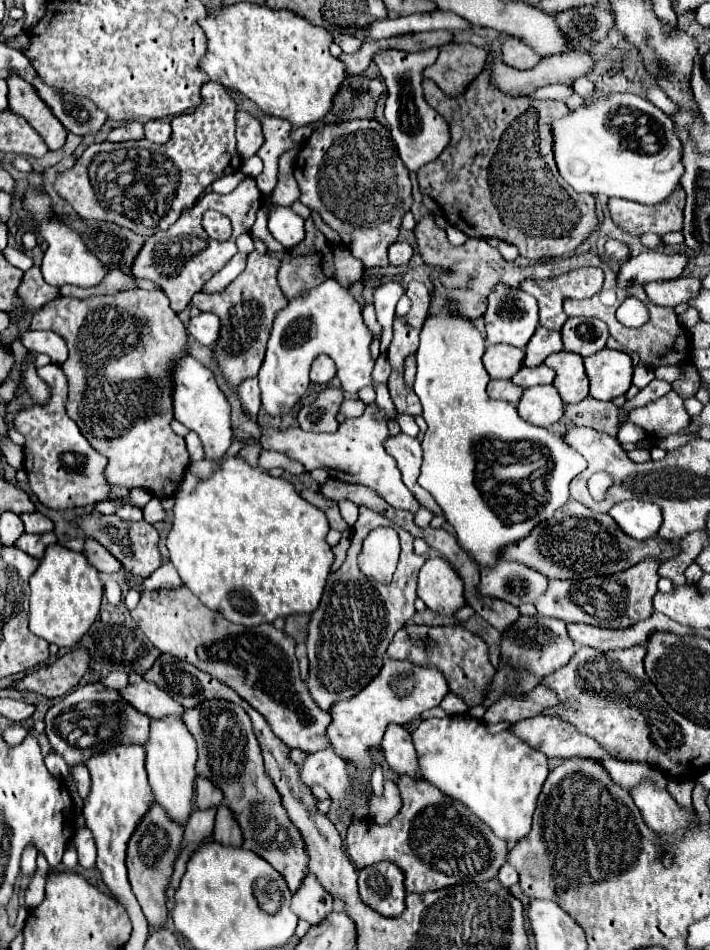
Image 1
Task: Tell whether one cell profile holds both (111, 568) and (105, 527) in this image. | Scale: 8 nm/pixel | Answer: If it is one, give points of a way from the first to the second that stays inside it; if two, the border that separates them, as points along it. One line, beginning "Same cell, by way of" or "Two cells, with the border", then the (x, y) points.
Two cells, with the border (85, 538), (97, 540), (101, 546), (104, 546), (117, 560), (123, 563), (124, 568)

